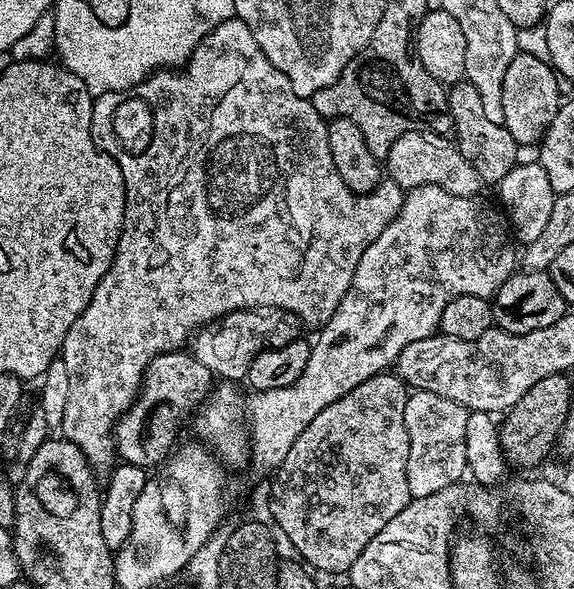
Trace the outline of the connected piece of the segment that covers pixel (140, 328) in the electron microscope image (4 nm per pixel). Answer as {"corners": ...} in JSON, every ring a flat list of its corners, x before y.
{"corners":[[235,18,222,22,203,40,194,50,194,54,190,57,183,70,157,70,151,76,147,76,141,84,127,88,124,92,107,92,106,94,95,97,92,102,92,138,96,141,96,147,107,156,114,157,122,170,124,189,126,190,124,229,120,231,120,241,116,247,116,253,112,259,110,270,106,270,106,274,102,278,102,282,98,282,98,286,94,290,94,294,90,298,86,310,82,310,82,314,76,319,74,326,70,326,70,334,66,334,66,338,64,339,62,358,66,362,66,378,70,378,70,395,68,395,66,401,66,414,62,414,59,431,62,433,63,439,74,442,83,450,84,455,88,457,89,465,93,469,99,470,99,468,105,468,105,470,108,470,118,460,116,441,114,439,115,426,120,421,121,414,133,404,136,396,140,393,140,383,144,380,144,367,153,358,163,352,174,352,183,349,189,343,190,337,197,330,211,325,226,314,237,312,243,308,285,308,294,314,298,314,298,318,305,325,316,324,315,326,322,326,332,317,334,310,338,310,338,302,342,302,346,290,350,290,350,282,354,278,354,270,358,270,358,261,362,258,366,246,370,246,370,242,374,242,374,238,378,238,378,234,382,234,382,230,386,230,388,223,396,217,398,210,402,206,406,192,405,189,401,188,392,179,384,178,381,179,380,185,374,190,370,190,366,194,357,194,354,190,350,190,350,186,346,186,346,182,342,182,342,178,338,178,338,170,334,170,334,158,330,158,328,126,324,117,318,114,318,110,314,110,309,97,294,94,294,86,290,86,290,78,286,78,286,74,282,74,282,70,278,70,278,66,274,66,274,62,270,62,270,58,266,58,262,46,258,46,258,42,254,42,254,34,250,34,250,26,246,26,246,22]]}

